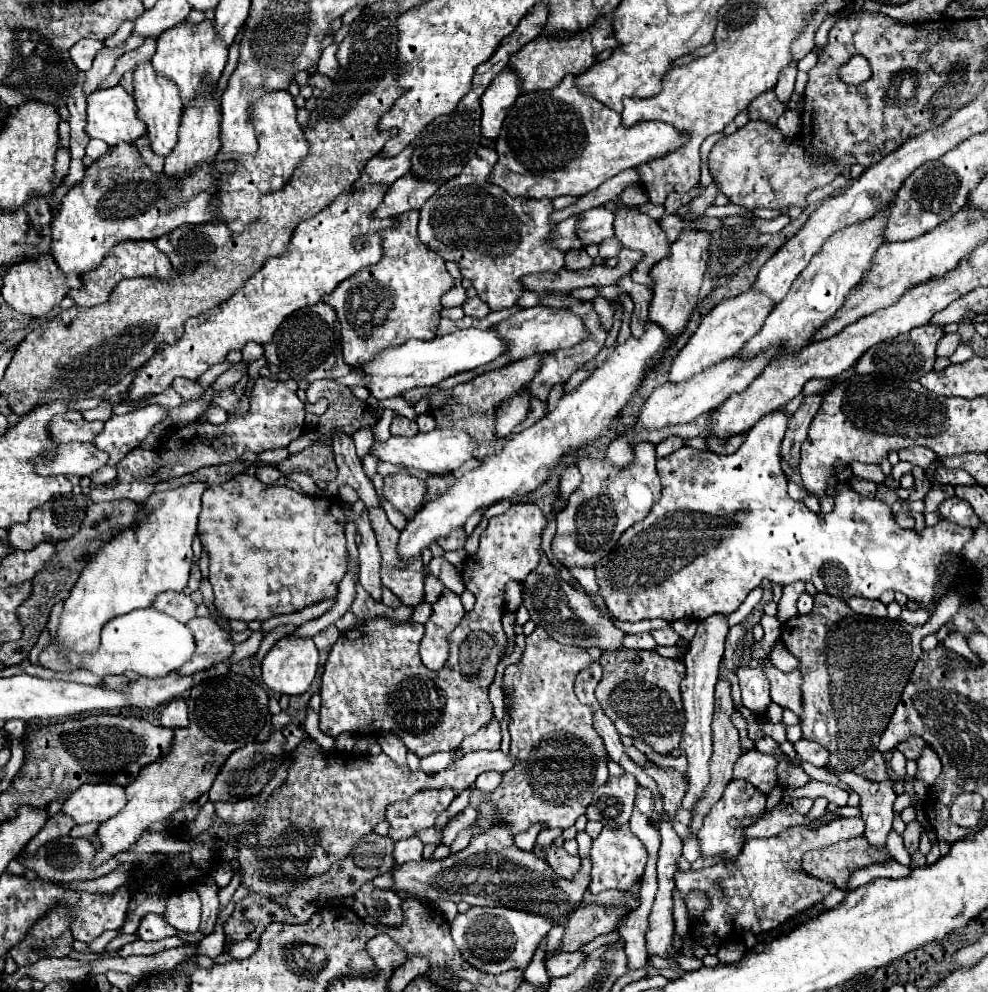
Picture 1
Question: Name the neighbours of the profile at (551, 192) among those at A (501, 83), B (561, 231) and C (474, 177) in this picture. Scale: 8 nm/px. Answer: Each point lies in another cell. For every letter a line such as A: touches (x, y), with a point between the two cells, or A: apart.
A: touches (505, 116)
B: apart
C: touches (504, 189)

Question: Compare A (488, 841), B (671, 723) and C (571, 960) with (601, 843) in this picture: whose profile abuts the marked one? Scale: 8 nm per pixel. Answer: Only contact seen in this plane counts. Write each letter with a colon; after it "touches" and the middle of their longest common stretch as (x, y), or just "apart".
A: touches (590, 872)
B: apart
C: apart

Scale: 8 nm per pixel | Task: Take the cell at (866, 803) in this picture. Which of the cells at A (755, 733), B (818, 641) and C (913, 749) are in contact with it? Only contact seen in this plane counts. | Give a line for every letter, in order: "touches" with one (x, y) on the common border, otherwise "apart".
A: apart
B: touches (863, 776)
C: apart

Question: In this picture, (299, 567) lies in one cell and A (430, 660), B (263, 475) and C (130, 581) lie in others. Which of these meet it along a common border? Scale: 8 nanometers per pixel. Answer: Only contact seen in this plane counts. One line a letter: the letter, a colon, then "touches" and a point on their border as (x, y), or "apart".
A: apart
B: touches (260, 481)
C: touches (200, 510)

